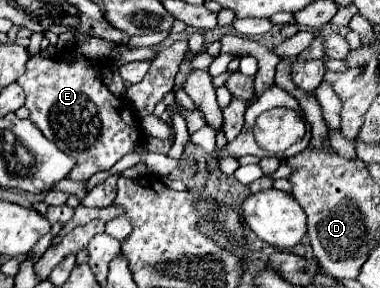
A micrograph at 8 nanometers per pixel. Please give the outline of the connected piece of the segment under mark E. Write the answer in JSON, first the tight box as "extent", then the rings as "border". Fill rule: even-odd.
{"extent":[18,35,142,181],"border":[[[86,35],[82,41],[76,43],[76,47],[70,53],[70,59],[46,59],[46,57],[30,57],[26,71],[22,77],[18,77],[18,85],[26,93],[26,107],[30,109],[30,121],[64,151],[66,155],[72,155],[76,159],[76,167],[68,173],[68,179],[72,181],[88,181],[94,173],[98,171],[108,171],[118,159],[122,159],[126,153],[134,153],[134,149],[142,141],[142,127],[134,115],[134,127],[126,125],[122,119],[122,109],[124,109],[124,99],[116,97],[102,81],[102,71],[100,63],[94,60],[108,62],[109,51],[116,47],[116,43]]]}

